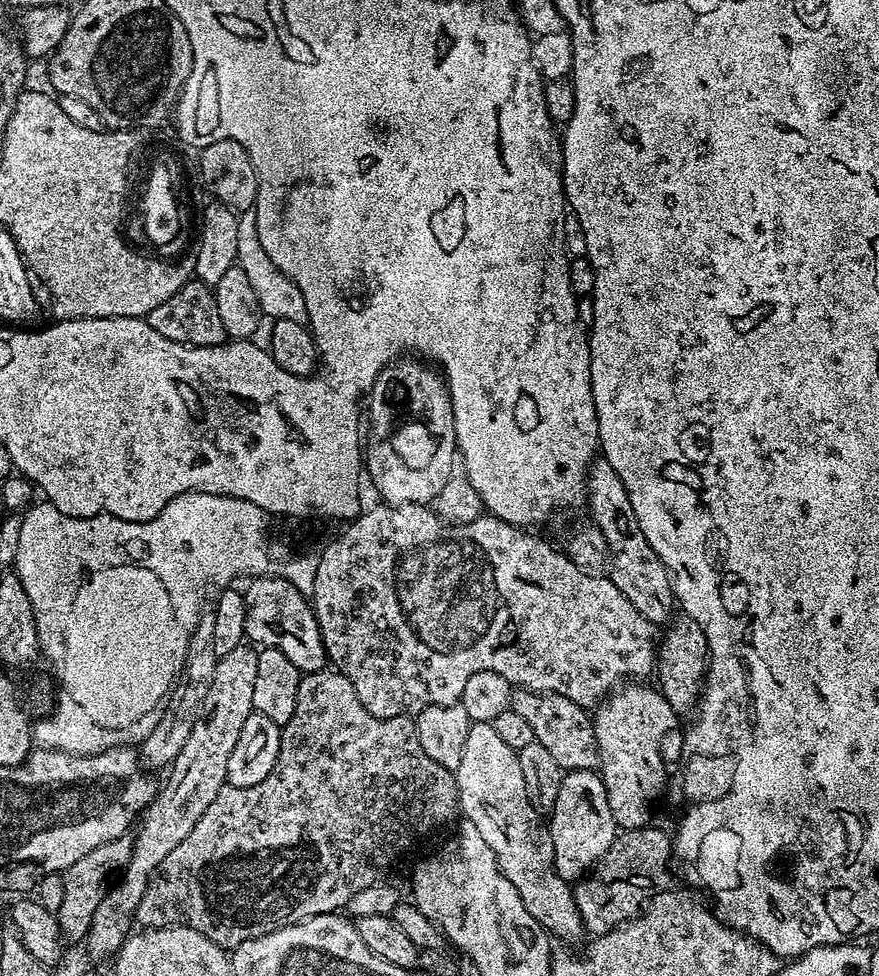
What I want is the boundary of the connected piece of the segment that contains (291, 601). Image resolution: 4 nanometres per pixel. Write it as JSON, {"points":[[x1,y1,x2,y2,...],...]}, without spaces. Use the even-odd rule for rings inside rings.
{"points":[[272,575,257,576,249,583,252,584,249,588,243,589,246,602,245,637,260,648,282,650,282,654,286,654,286,658,290,658,301,673,321,671,326,664,326,653,311,599,299,592,283,575]]}

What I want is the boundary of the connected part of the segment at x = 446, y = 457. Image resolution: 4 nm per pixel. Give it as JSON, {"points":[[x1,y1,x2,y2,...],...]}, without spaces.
{"points":[[401,358,380,371,370,399,366,404,366,447,362,452,367,479,372,479,385,505,431,505,442,493,458,460,448,381,435,367,419,359]]}

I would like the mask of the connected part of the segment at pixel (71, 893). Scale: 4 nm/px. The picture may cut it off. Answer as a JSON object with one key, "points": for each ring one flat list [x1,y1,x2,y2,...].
{"points":[[125,834,110,842,102,842,102,846,90,850,90,854,85,854,82,858,78,858,78,862,74,862,74,866,70,866,67,872,63,873,66,891,62,894,62,906,55,914,56,920,60,924,60,934,65,941,83,941,87,937,90,926,94,922,94,910,98,910,98,906,102,906,102,902,108,894,110,881,130,862,132,841,133,837]]}

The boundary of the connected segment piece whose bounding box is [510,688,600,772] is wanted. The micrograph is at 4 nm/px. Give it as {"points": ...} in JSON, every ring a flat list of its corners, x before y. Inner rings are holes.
{"points":[[516,688,510,706,530,725,530,730,534,730,536,741,546,746,546,751,553,756,554,762,558,762,561,770,573,772,587,768,595,769,599,765,598,742,594,738,594,726,589,709,580,708,574,702,570,702,570,698,562,698,553,692,531,692,529,688]]}

